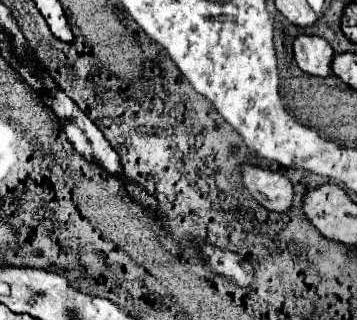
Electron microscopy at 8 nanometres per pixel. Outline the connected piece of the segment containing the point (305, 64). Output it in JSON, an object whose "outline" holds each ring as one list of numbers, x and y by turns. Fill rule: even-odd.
{"outline":[[298,34,292,42,292,48,294,48,294,58,300,70,314,74,314,76,332,74,330,62,334,58,334,50,324,38]]}

